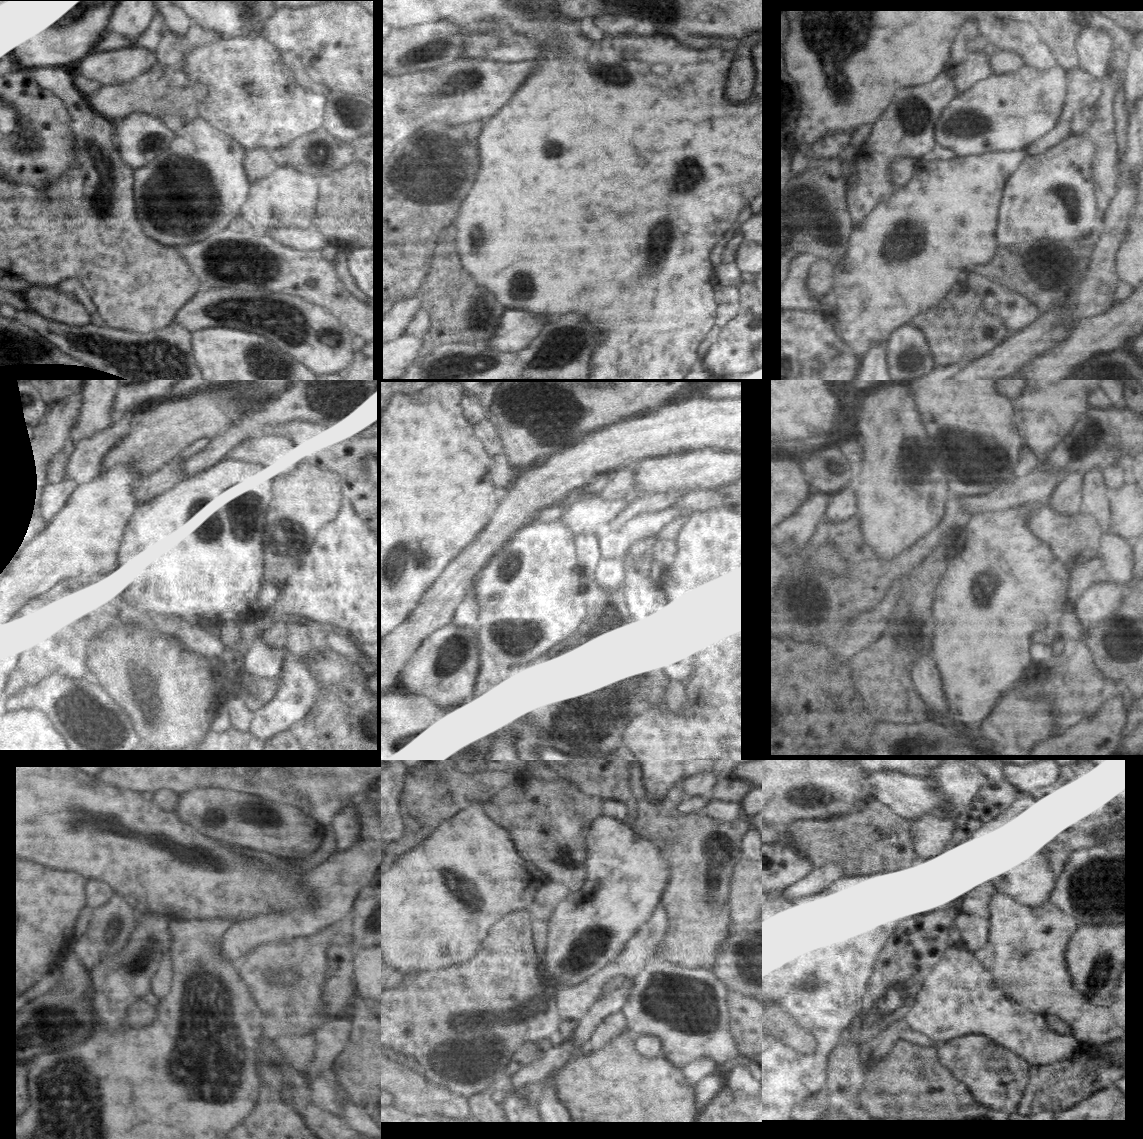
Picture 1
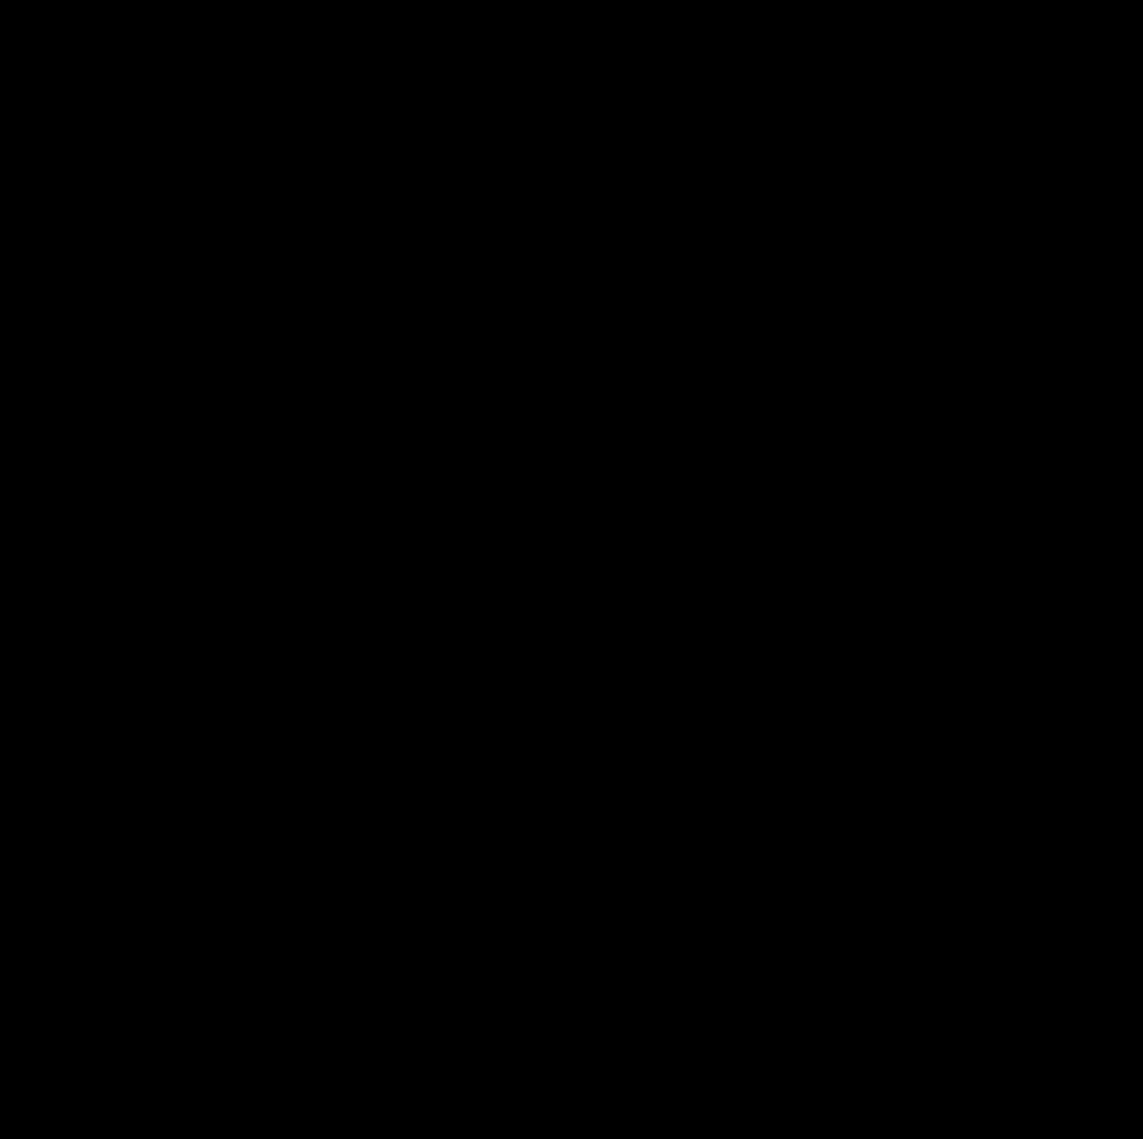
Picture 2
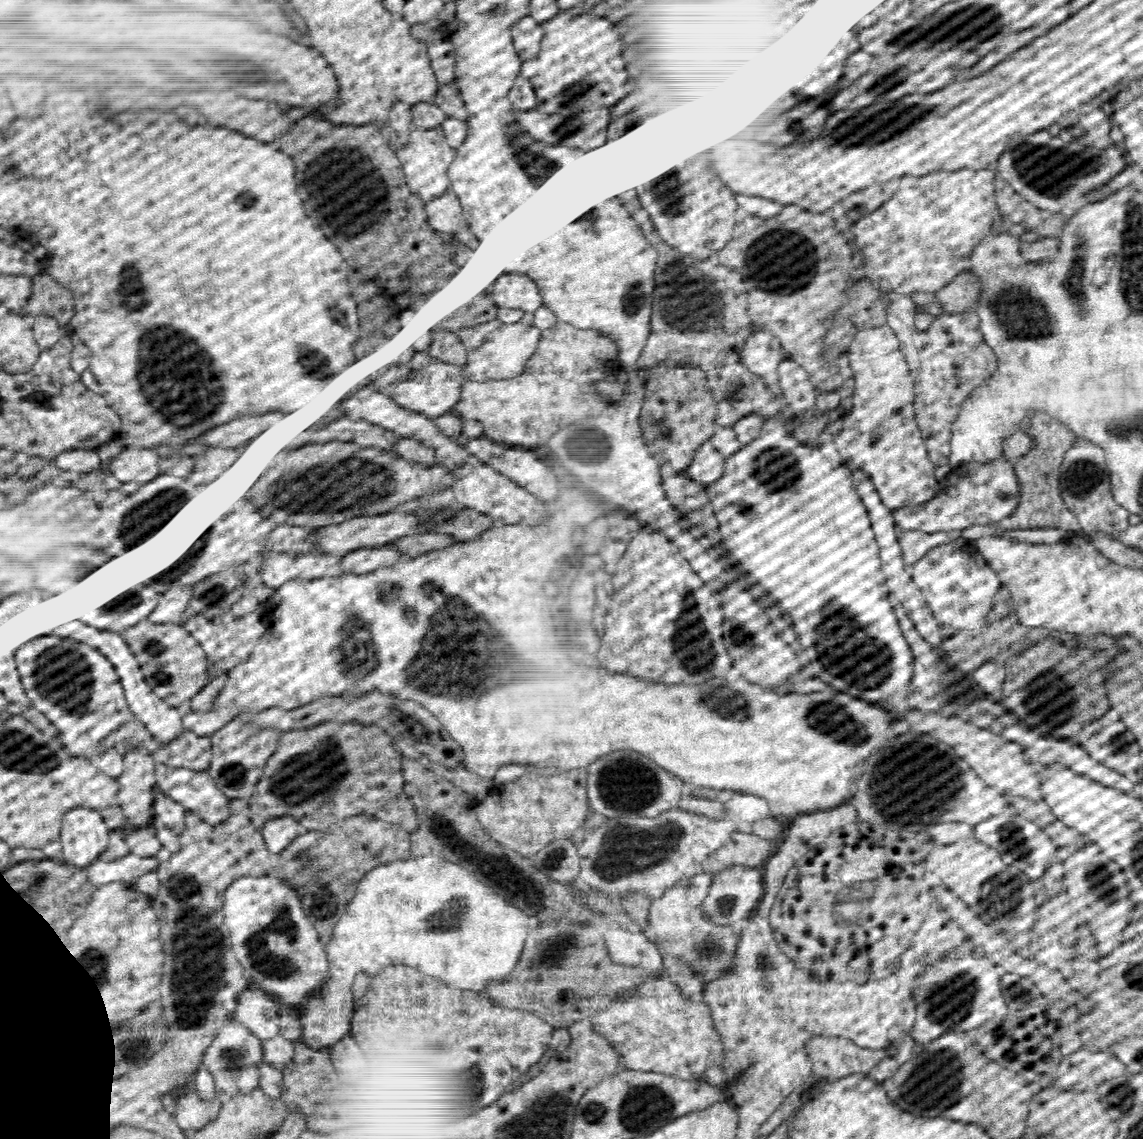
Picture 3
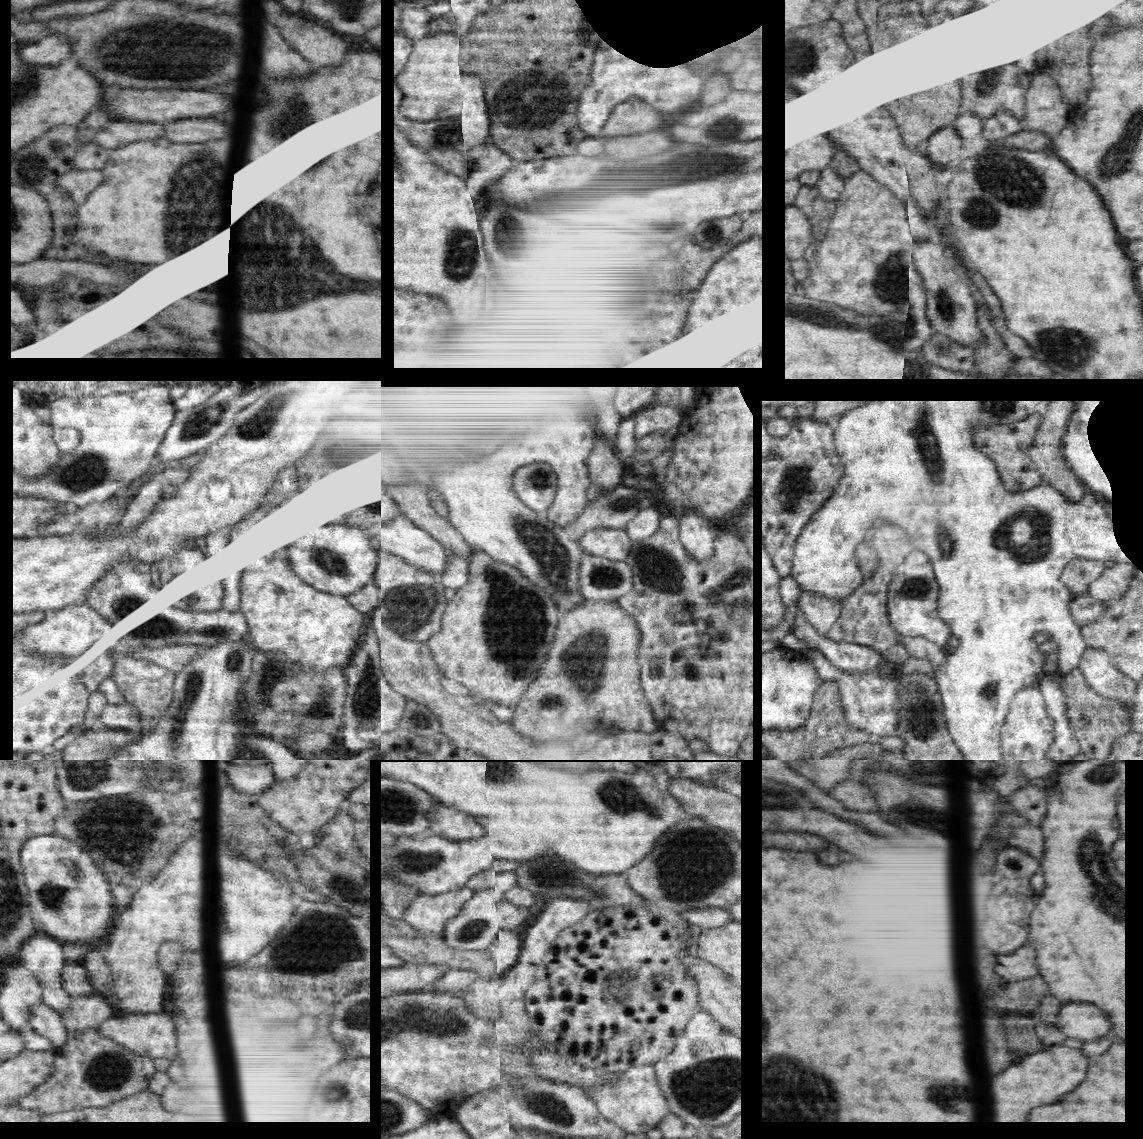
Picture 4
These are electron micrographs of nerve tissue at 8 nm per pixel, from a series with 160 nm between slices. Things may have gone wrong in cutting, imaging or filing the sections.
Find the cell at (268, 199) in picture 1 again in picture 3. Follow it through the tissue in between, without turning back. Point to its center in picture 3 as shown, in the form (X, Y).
(628, 948)

